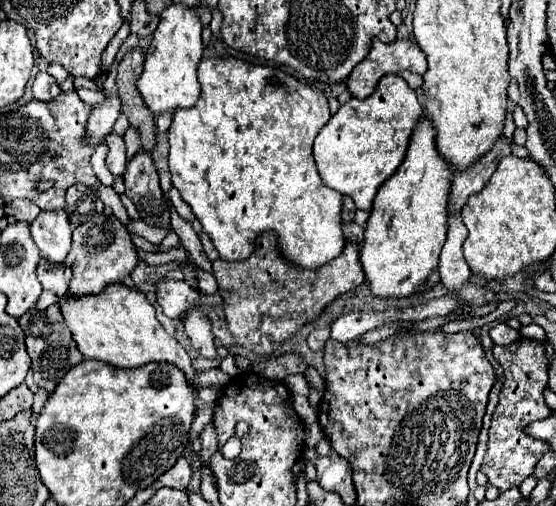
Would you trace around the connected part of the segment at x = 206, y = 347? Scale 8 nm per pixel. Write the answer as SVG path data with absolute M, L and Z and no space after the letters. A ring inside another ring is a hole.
M198 308L190 310L184 316L184 328L186 328L186 334L192 342L192 348L198 354L202 354L204 358L210 358L210 360L214 360L218 356L214 336L210 332L210 320Z

